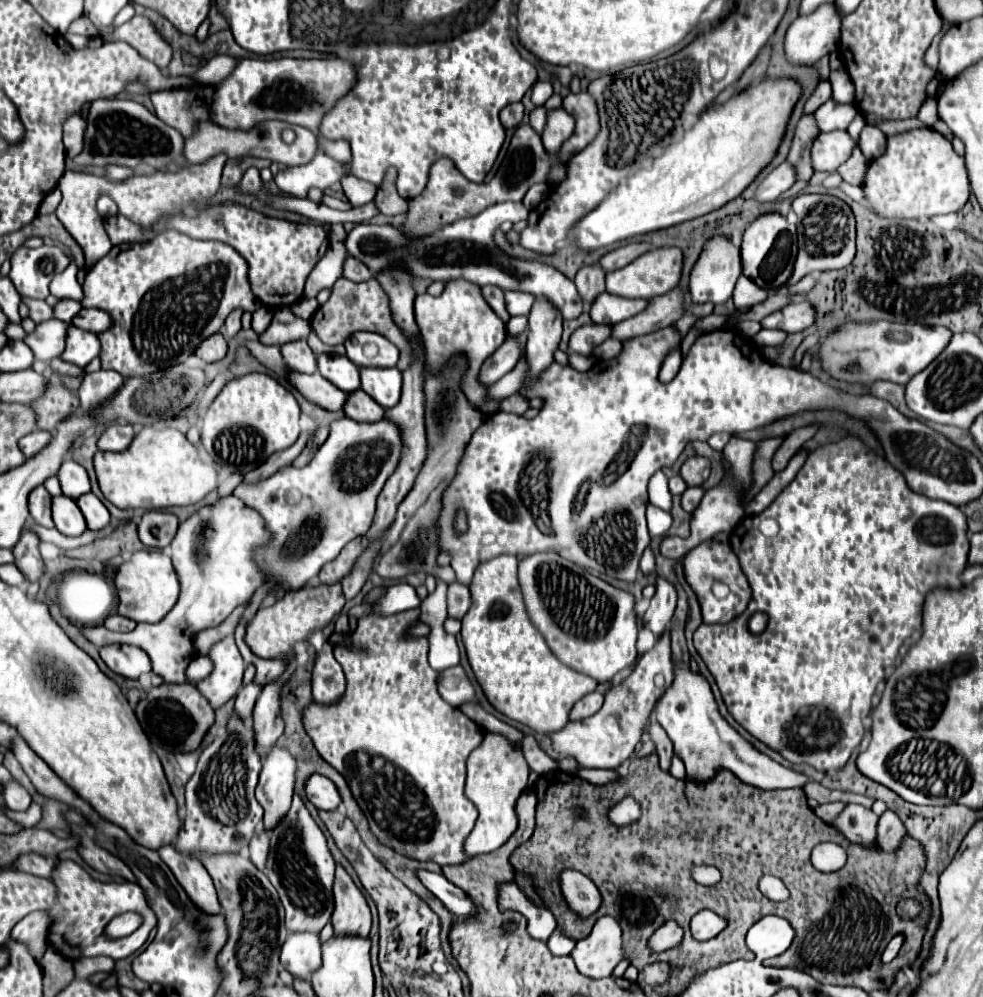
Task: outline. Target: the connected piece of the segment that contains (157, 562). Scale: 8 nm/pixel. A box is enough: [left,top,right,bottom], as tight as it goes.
[115,550,181,624]

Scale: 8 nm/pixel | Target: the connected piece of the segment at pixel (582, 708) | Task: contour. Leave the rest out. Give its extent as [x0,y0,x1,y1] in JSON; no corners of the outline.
[569,690,603,720]

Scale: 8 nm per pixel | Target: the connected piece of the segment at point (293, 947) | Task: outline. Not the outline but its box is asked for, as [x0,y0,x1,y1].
[281,932,321,978]

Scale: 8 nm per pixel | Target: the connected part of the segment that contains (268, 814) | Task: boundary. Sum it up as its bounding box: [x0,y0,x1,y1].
[257,746,297,830]

